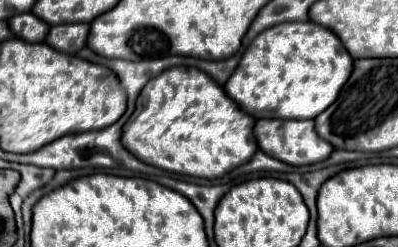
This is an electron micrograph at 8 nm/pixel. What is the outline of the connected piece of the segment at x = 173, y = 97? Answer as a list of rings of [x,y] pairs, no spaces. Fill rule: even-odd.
[[[175,66],[163,70],[159,76],[151,78],[149,84],[145,84],[145,88],[137,98],[135,112],[123,126],[121,144],[135,158],[141,158],[141,162],[161,168],[165,172],[197,176],[197,178],[221,178],[233,168],[249,162],[251,156],[259,150],[253,134],[253,126],[255,126],[255,118],[245,114],[225,94],[225,90],[203,70],[189,66]]]

